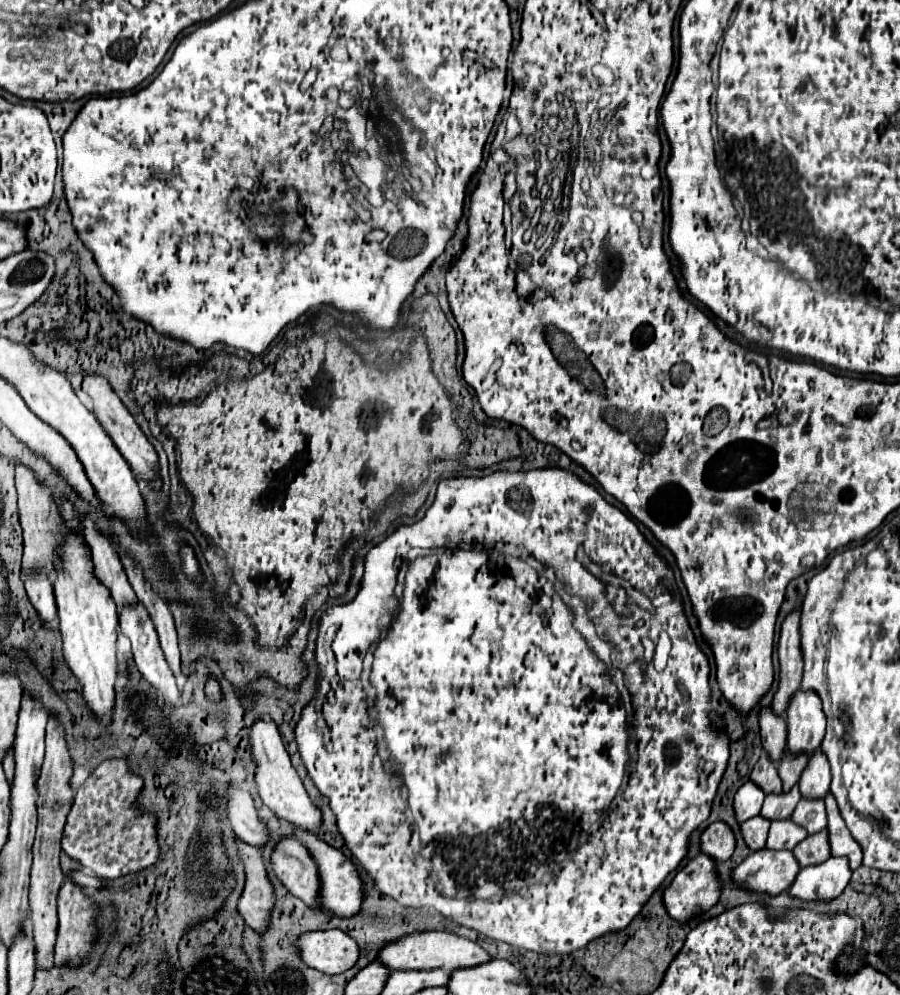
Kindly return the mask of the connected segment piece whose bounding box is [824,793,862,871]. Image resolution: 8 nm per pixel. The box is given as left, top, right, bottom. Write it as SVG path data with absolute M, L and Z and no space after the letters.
M832 793L828 795L828 799L824 801L826 805L826 815L828 815L828 843L830 843L830 853L832 857L846 857L850 863L850 869L858 869L862 863L862 851L860 845L852 839L840 811L836 805L836 799L832 797Z

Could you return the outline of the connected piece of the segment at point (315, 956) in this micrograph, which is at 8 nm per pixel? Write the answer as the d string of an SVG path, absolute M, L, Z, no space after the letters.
M340 929L306 933L298 939L298 949L308 967L326 975L338 975L352 969L360 957L356 941Z

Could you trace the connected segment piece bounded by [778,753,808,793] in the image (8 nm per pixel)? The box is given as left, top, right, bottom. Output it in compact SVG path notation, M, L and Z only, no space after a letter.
M788 753L784 757L784 763L778 763L778 775L784 783L784 789L782 789L784 793L788 793L800 781L800 775L806 769L806 763L808 759L788 759Z

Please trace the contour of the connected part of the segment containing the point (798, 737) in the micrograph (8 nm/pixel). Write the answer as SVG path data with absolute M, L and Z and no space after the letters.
M812 691L794 693L788 715L788 753L796 755L814 755L820 747L826 731L826 715L822 711L822 701Z

